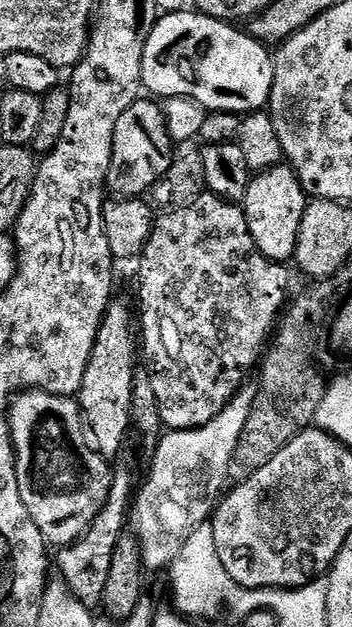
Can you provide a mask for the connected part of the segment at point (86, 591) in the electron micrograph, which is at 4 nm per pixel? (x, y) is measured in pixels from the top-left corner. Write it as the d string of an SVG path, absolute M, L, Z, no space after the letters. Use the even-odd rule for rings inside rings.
M116 468L112 473L110 494L94 522L88 527L86 534L73 544L61 547L54 556L58 564L57 572L71 593L79 601L89 606L97 605L104 597L106 581L109 577L110 562L113 561L113 552L118 541L125 535L124 523L129 523L130 509L134 504L134 489L138 480L132 477L128 468ZM133 487L133 490L132 490Z

